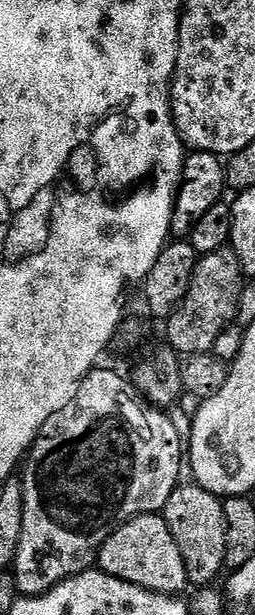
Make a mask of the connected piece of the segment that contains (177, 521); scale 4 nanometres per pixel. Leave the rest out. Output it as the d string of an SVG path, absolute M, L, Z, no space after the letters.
M196 483L186 484L179 484L172 495L168 495L168 503L162 508L160 516L168 523L168 531L172 531L176 547L180 547L189 584L194 587L210 587L226 569L228 519L224 519L223 498L209 493Z

